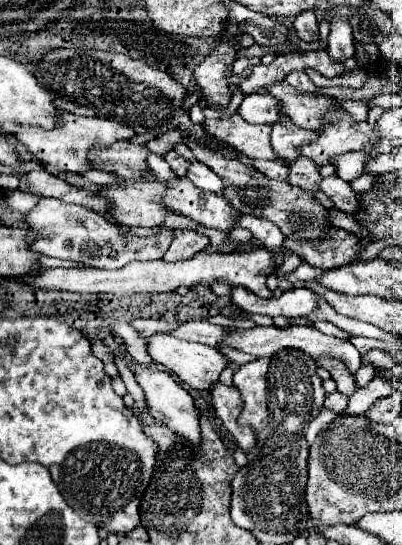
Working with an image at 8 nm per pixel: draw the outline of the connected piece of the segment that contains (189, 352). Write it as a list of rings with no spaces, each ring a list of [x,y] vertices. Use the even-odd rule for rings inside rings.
[[[154,333],[148,339],[148,353],[158,365],[164,365],[170,373],[178,375],[184,383],[188,383],[192,389],[198,391],[210,391],[210,387],[218,381],[220,373],[228,367],[228,359],[214,347],[200,345],[200,343],[190,343],[190,341],[180,341],[172,335],[166,333]]]

